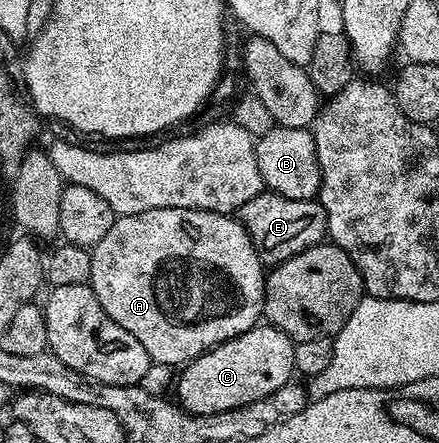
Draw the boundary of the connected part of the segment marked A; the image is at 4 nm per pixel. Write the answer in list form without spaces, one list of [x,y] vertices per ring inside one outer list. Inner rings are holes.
[[[183,207],[121,215],[91,252],[89,284],[103,311],[143,343],[150,362],[184,366],[262,320],[267,269],[236,216]]]

